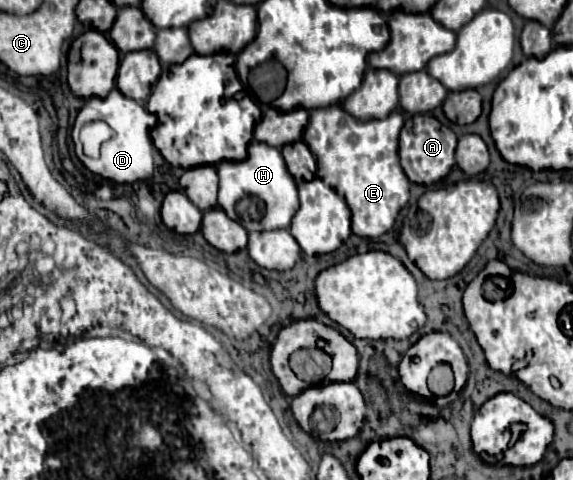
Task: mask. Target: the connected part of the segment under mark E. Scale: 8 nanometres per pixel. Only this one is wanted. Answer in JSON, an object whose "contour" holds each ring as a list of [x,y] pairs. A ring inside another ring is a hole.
{"contour":[[[339,105],[311,109],[311,121],[303,133],[303,141],[317,161],[317,177],[345,199],[351,211],[351,231],[359,237],[387,233],[409,201],[409,179],[397,155],[401,127],[403,115],[399,111],[393,111],[381,121],[357,121]]]}

